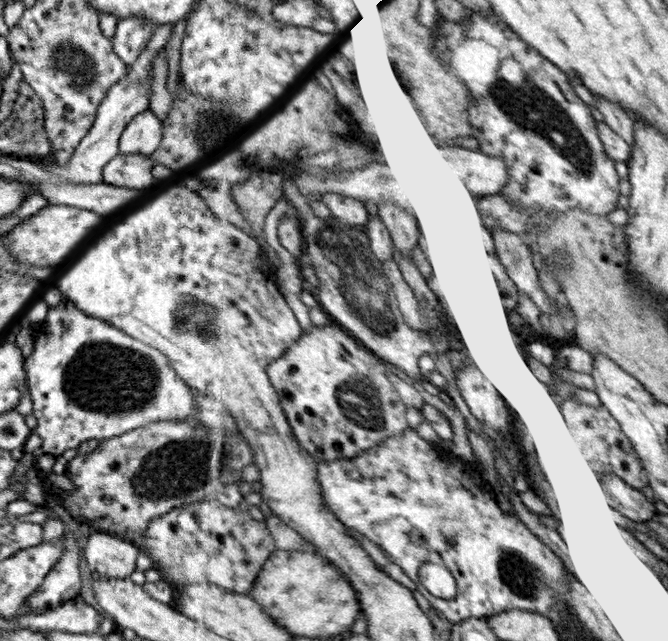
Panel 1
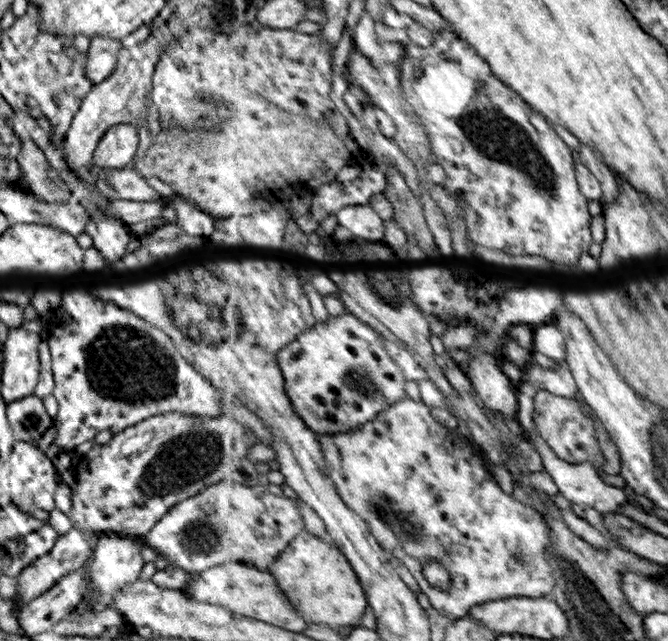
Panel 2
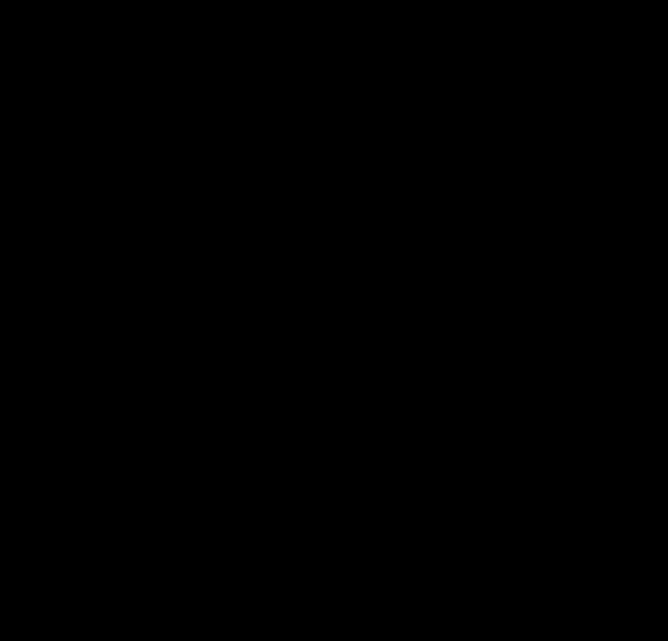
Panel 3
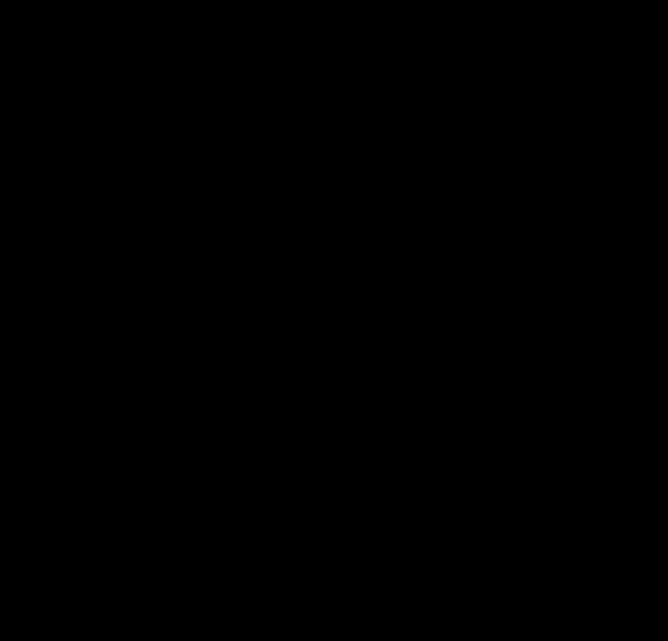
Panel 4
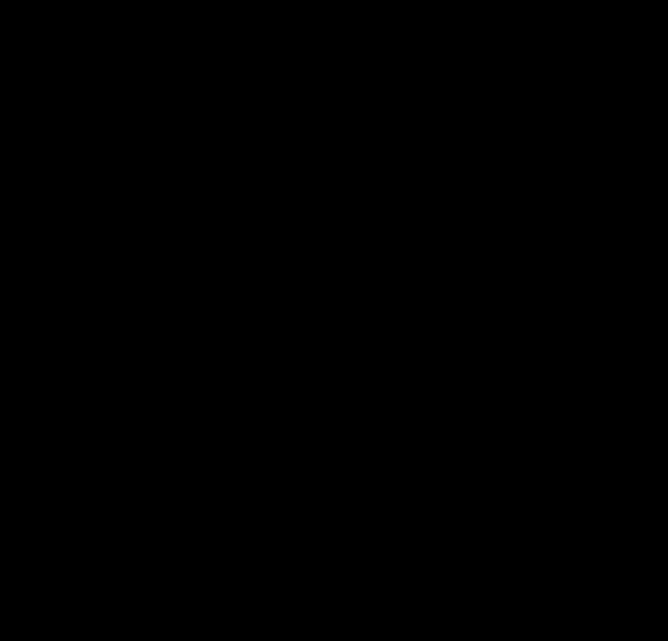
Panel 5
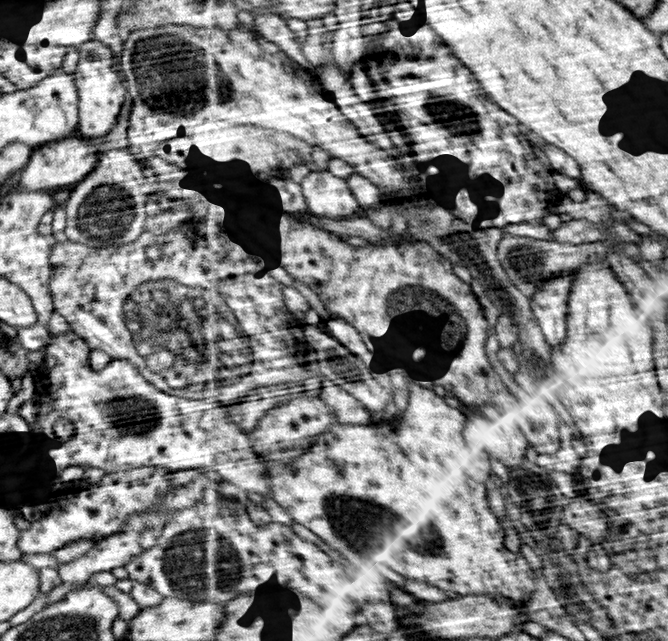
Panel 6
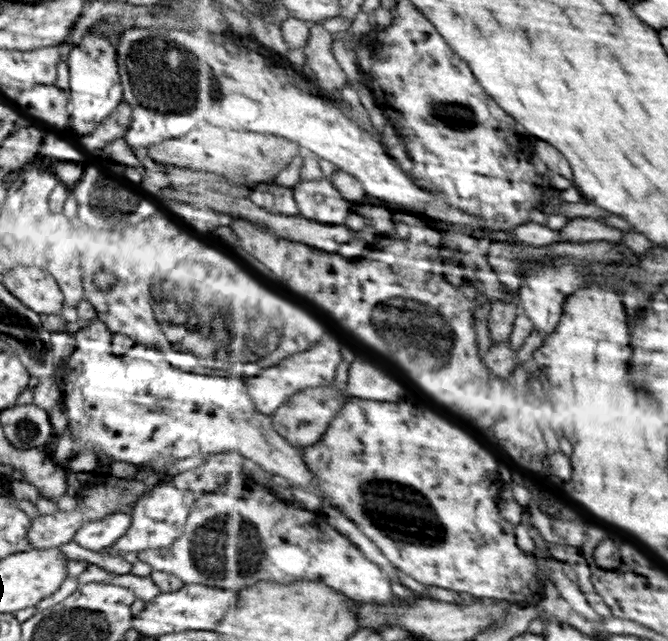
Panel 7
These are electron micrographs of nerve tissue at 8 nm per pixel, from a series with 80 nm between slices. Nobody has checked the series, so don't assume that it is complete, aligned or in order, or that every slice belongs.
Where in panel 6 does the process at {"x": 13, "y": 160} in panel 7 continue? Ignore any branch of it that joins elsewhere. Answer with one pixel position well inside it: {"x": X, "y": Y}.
{"x": 12, "y": 158}

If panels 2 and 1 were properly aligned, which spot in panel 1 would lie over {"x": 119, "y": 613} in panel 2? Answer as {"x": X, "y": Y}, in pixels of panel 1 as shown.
{"x": 110, "y": 613}

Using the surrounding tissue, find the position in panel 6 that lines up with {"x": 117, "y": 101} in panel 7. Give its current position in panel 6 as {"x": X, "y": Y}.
{"x": 125, "y": 97}

